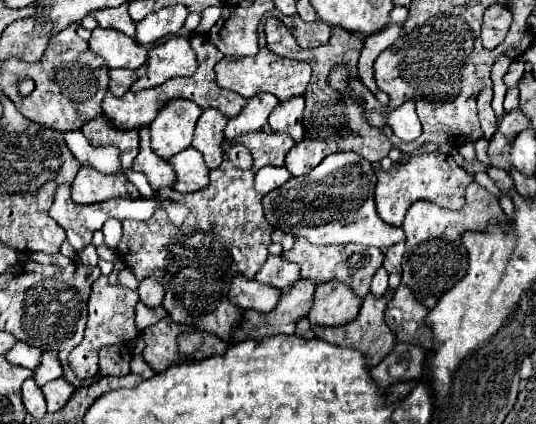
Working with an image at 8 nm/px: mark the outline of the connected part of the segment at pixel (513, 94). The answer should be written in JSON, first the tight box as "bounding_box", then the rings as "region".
{"bounding_box":[504,88,519,112],"region":[[[512,88],[507,91],[507,94],[504,99],[504,108],[506,112],[519,108],[519,89]]]}

